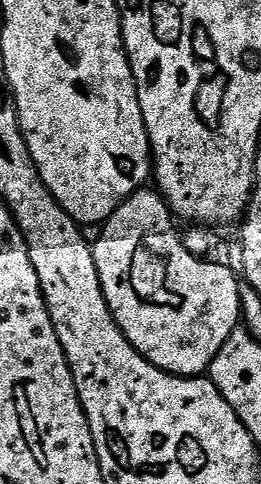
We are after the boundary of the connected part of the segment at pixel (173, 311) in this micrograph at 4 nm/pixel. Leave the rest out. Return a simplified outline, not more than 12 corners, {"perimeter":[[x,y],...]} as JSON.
{"perimeter":[[158,191],[93,246],[105,302],[149,363],[203,376],[239,285],[193,255]]}

